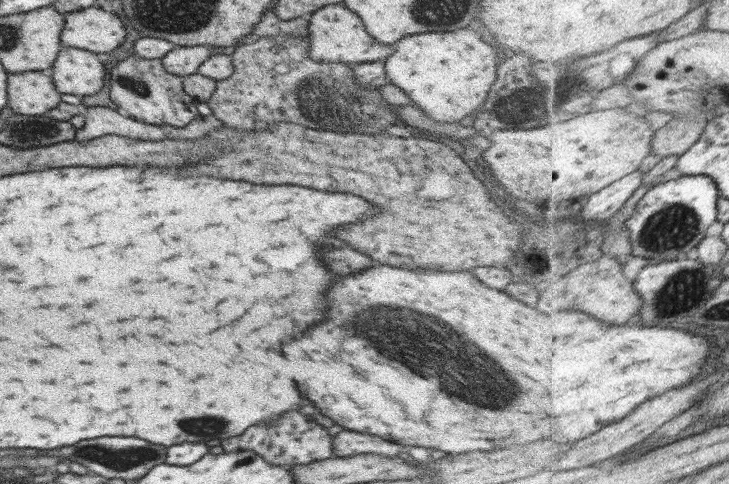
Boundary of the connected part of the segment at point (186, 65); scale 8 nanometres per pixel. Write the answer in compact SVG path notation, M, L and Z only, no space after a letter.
M173 47L163 55L161 66L165 72L175 78L196 73L197 67L211 56L211 50L205 47Z

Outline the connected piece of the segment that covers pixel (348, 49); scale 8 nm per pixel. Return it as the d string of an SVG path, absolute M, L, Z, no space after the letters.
M342 3L325 5L312 12L308 17L307 36L309 47L307 55L320 62L345 62L346 64L358 64L363 62L375 62L391 55L393 45L379 44L375 38L371 38L365 32L365 26L357 14L347 10Z

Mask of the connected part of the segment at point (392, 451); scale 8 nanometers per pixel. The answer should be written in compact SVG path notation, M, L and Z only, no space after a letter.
M341 430L331 438L331 452L333 456L355 456L355 454L383 454L383 456L397 456L406 454L401 452L403 448L391 442L385 442L375 436L365 436L365 434L355 434Z

